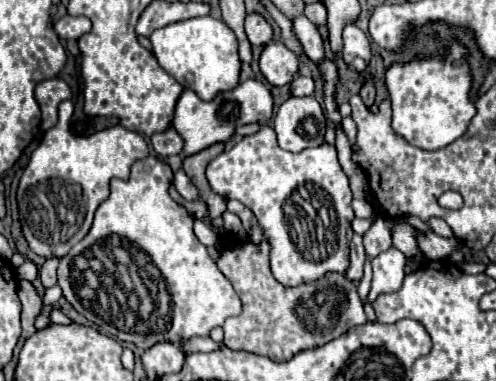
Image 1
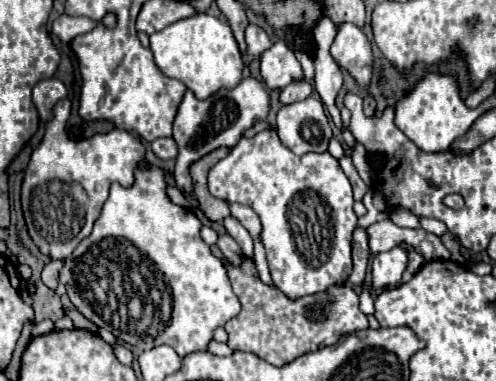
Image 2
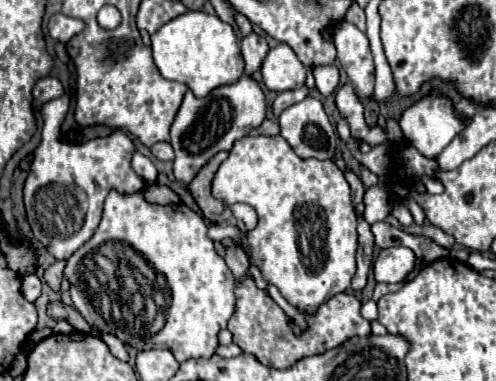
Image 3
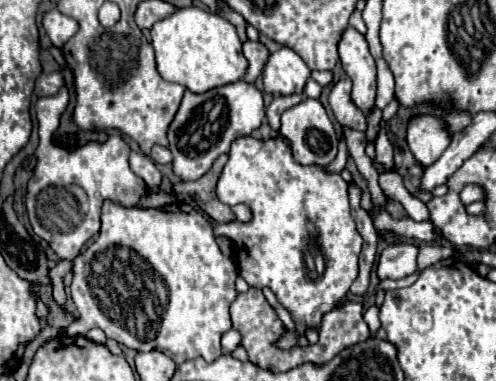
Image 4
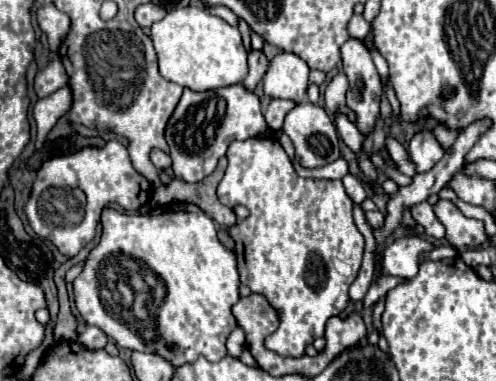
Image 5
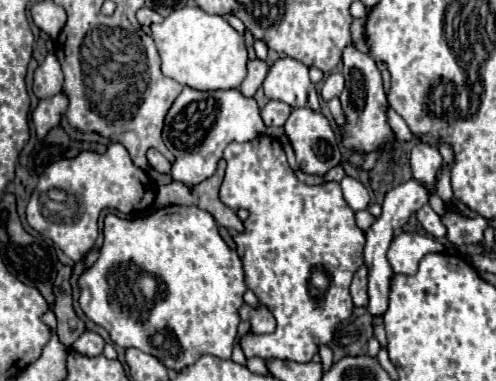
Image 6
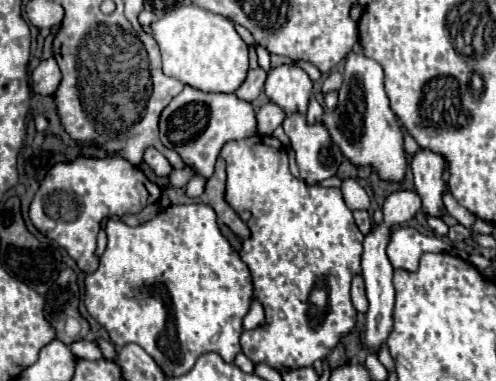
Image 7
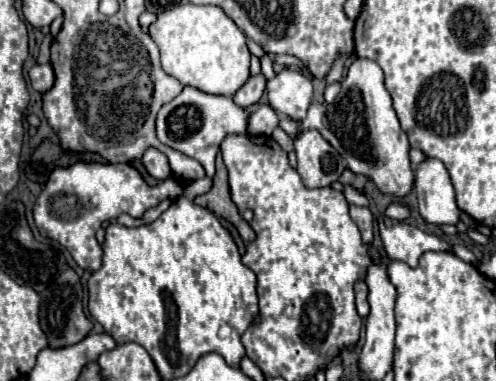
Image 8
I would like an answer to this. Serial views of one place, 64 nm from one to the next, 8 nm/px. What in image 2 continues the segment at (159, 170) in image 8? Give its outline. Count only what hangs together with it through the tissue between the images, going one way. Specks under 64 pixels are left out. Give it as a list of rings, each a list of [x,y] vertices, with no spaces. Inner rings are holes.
[[[158,138],[152,142],[152,152],[160,160],[170,160],[170,158],[176,158],[178,148],[176,148],[176,142],[172,138]]]

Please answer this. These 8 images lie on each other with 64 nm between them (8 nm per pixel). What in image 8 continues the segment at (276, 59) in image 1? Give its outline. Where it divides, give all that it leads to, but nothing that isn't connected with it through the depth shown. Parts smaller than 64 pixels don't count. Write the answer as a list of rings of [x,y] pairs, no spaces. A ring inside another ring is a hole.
[[[282,70],[268,80],[268,102],[278,114],[302,122],[312,102],[312,82],[298,70]]]

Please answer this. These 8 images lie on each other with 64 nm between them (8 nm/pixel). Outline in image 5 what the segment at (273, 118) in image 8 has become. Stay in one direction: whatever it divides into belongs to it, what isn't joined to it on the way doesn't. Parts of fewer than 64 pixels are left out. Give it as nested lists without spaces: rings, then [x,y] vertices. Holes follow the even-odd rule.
[[[272,100],[264,112],[264,118],[266,118],[266,124],[268,128],[272,130],[280,130],[282,128],[282,122],[284,122],[284,116],[294,108],[296,104],[292,100]]]

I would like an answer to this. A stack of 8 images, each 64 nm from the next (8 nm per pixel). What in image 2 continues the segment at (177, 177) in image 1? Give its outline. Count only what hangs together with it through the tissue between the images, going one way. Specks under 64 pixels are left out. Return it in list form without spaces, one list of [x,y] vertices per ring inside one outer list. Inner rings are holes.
[[[252,76],[244,78],[232,90],[220,88],[206,100],[198,100],[192,90],[186,90],[180,102],[180,108],[174,120],[174,132],[172,132],[172,138],[176,140],[176,146],[178,146],[178,158],[176,158],[176,168],[174,168],[176,186],[192,194],[190,166],[220,146],[226,146],[226,148],[236,146],[236,142],[242,138],[242,134],[248,128],[252,128],[260,120],[266,120],[268,110],[270,110],[268,94],[264,86]]]

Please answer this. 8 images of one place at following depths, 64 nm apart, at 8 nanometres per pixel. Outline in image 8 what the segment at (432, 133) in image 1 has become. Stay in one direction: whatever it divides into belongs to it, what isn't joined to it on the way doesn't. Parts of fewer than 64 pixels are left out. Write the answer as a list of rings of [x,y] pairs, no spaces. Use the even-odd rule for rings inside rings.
[[[426,158],[416,168],[416,194],[418,210],[428,224],[458,224],[460,208],[456,206],[456,194],[450,176],[440,160]]]

